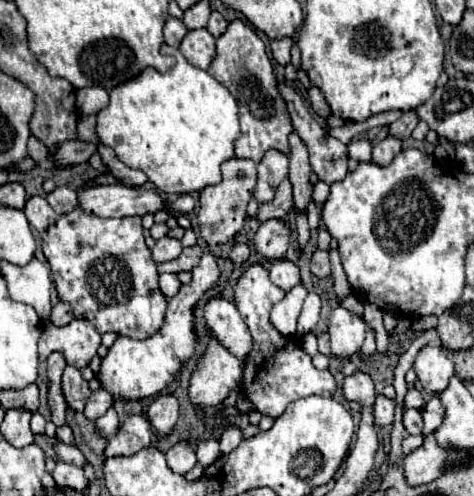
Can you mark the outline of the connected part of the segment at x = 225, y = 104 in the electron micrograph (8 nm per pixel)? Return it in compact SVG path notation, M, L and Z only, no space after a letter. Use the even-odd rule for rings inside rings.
M162 43L160 47L162 55L172 55L176 59L176 65L160 73L152 67L146 67L138 77L116 85L110 91L110 103L96 115L96 135L100 143L114 149L116 157L132 167L140 169L148 175L148 179L164 193L194 193L204 189L206 185L220 183L220 165L222 161L234 157L232 145L236 137L240 135L238 125L238 105L234 97L220 85L212 75L208 75L204 69L194 67L186 61L186 57L180 53L180 49L170 47Z

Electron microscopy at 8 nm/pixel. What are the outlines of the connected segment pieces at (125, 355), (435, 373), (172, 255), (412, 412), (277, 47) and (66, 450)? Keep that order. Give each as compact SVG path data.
M204 253L198 267L192 269L192 283L182 285L180 291L170 299L164 325L160 331L144 341L134 341L130 337L118 337L114 345L108 349L106 357L102 357L100 371L96 373L96 379L100 385L112 393L116 399L128 399L138 401L144 397L158 395L168 383L172 383L174 375L182 369L182 365L194 355L196 335L192 325L192 309L198 303L198 299L216 285L218 281L218 259L212 253Z
M424 345L416 357L414 371L428 393L442 393L454 375L454 363L446 357L442 347Z
M172 237L158 239L154 249L152 249L152 255L154 255L156 263L176 259L176 257L180 257L180 253L182 253L182 243L178 239L172 239Z
M406 409L404 411L404 427L410 435L422 433L422 415L418 409Z
M292 39L272 41L272 55L280 65L288 65L290 63L290 47L292 47Z
M58 443L58 445L56 445L56 453L58 453L58 459L60 459L60 461L68 461L68 463L80 467L80 469L86 465L86 459L84 459L84 455L80 453L80 449L78 449L76 445Z

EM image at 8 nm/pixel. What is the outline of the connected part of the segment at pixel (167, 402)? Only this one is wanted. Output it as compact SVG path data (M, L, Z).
M160 395L148 407L148 419L158 437L166 437L178 421L178 399L174 395Z

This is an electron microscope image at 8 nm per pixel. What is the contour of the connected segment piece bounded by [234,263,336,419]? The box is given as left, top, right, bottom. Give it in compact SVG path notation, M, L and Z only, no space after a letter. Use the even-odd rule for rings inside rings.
M252 263L234 285L234 303L246 321L250 333L252 333L252 351L244 359L244 373L240 389L246 395L246 399L252 401L254 411L268 415L272 419L280 417L290 401L308 397L308 395L320 395L320 397L332 397L336 393L336 383L330 371L320 371L312 365L310 355L302 349L302 343L296 337L282 335L272 323L270 323L270 309L274 303L282 301L286 295L284 289L276 287L270 277L268 269L260 263Z

